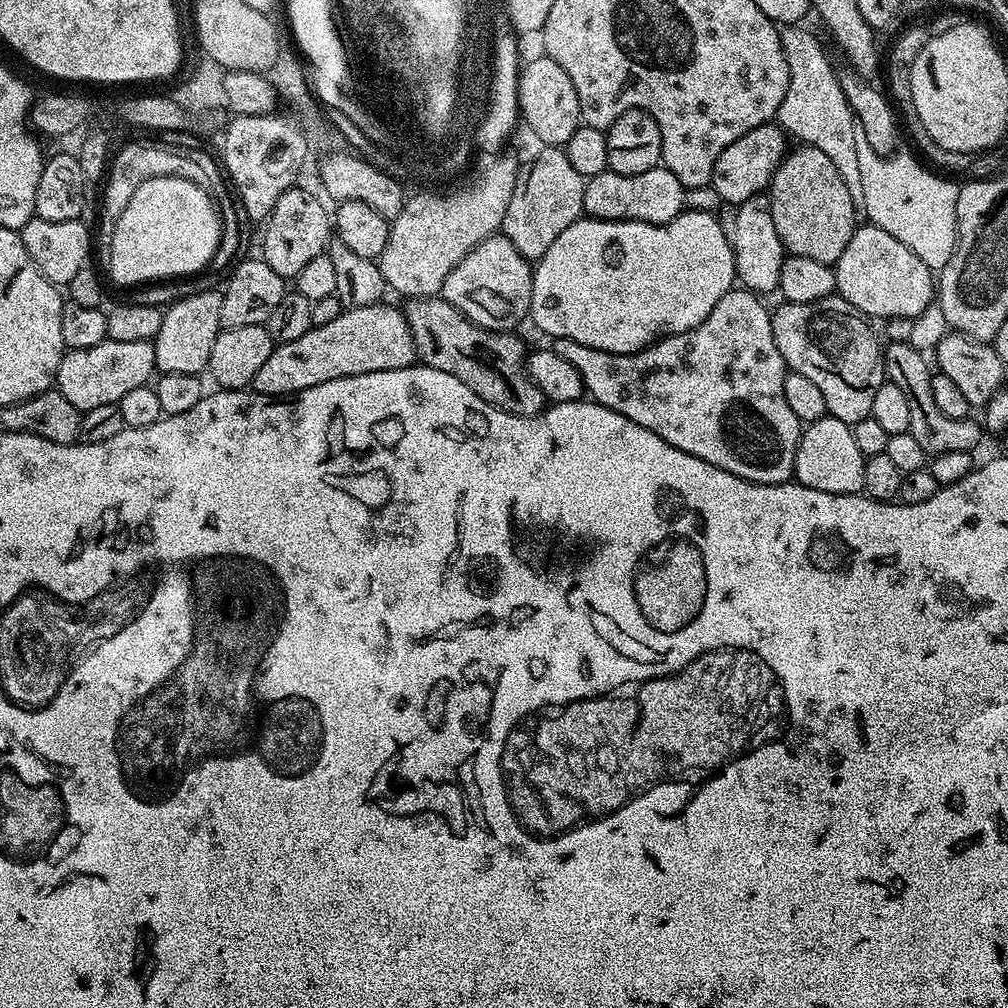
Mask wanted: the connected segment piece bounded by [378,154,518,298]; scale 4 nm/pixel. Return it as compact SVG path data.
M496 154L492 161L485 168L480 168L476 172L476 176L465 175L461 188L456 188L453 192L448 192L445 196L439 196L436 190L428 190L432 192L420 192L417 196L409 195L405 199L402 206L402 214L398 214L398 218L390 221L388 226L388 237L386 238L386 246L382 250L382 254L378 257L378 263L382 274L384 275L385 285L389 289L392 288L400 296L408 296L407 298L432 298L437 295L442 286L442 282L446 282L446 274L450 274L450 270L454 270L454 266L458 262L462 262L462 258L466 258L466 254L470 254L470 250L474 250L474 246L478 246L478 242L482 242L486 238L497 235L502 229L502 218L506 218L506 210L510 207L510 198L514 195L514 182L516 181L516 173L518 171L518 160L512 156L500 156L504 154Z

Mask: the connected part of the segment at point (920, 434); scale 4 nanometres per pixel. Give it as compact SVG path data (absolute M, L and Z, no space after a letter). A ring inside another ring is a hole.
M889 343L883 349L884 370L887 379L902 390L903 396L910 409L910 426L907 432L921 444L922 450L927 452L929 457L938 454L946 454L950 450L962 450L972 452L980 444L980 432L982 428L975 419L955 420L946 418L942 410L938 410L938 405L934 402L934 394L930 394L930 382L933 373L928 372L928 364L925 353L919 352L917 348L911 346L901 346L899 343Z

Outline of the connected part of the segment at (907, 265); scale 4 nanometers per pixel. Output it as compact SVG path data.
M869 227L868 244L853 242L846 246L842 258L834 265L836 274L836 292L846 302L850 302L860 312L869 318L897 316L898 318L913 319L922 310L926 310L934 303L934 272L927 268L918 258L918 254L910 254L898 238L893 238L891 234L886 234L886 230Z

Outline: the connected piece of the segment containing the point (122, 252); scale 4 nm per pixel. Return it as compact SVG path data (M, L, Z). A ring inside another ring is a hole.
M150 178L134 190L134 198L126 202L126 210L111 225L112 241L108 244L108 272L116 284L144 286L149 282L163 282L200 272L211 265L212 257L221 241L221 215L206 190L186 178Z

